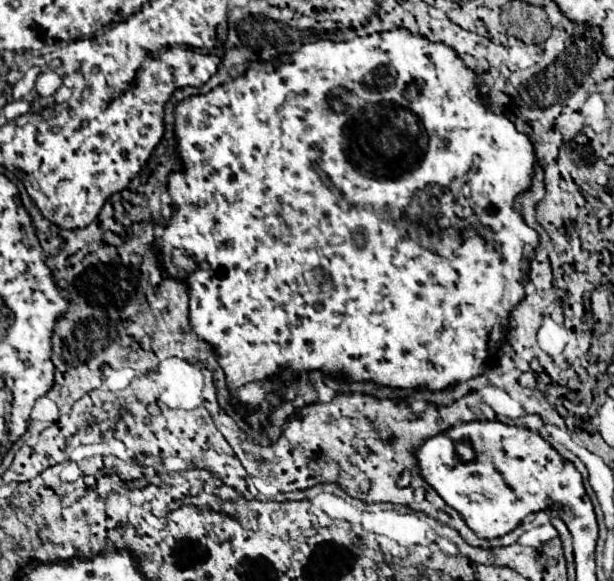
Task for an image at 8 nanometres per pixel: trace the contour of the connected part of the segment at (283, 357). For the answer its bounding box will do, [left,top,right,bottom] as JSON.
[155,28,539,430]

